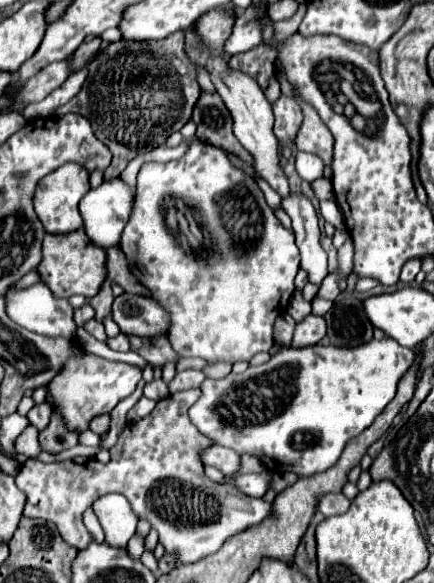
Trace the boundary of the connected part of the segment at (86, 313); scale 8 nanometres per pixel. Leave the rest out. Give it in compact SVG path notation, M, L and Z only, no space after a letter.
M85 304L81 308L74 310L74 321L79 327L82 327L88 320L90 320L94 316L94 309L88 304Z

